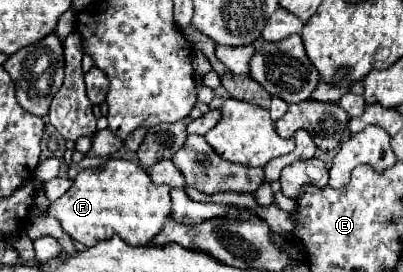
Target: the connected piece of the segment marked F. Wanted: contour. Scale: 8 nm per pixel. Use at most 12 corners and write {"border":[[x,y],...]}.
{"border":[[125,159],[83,169],[49,205],[69,237],[149,245],[167,185]]}

